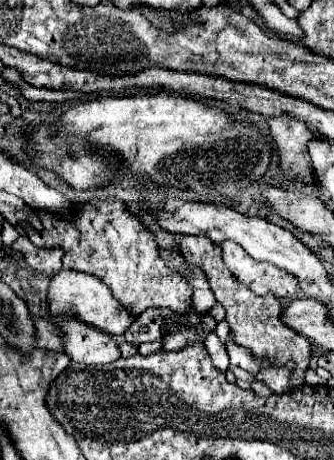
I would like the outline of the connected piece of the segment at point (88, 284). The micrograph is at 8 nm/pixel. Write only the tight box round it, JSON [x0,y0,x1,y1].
[49,271,135,335]

